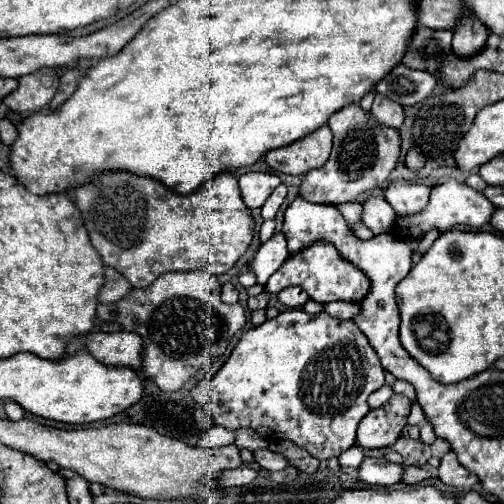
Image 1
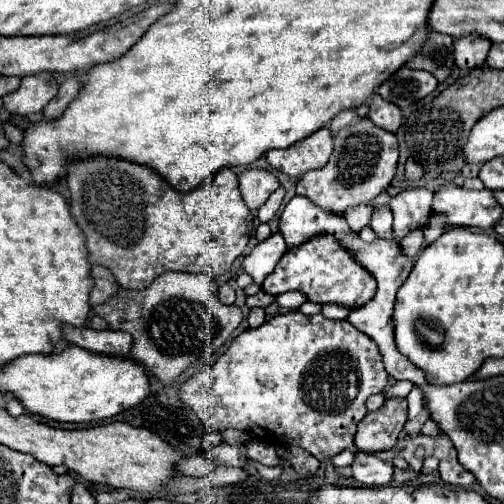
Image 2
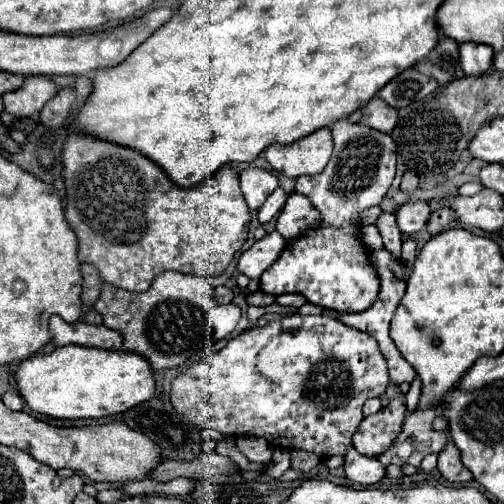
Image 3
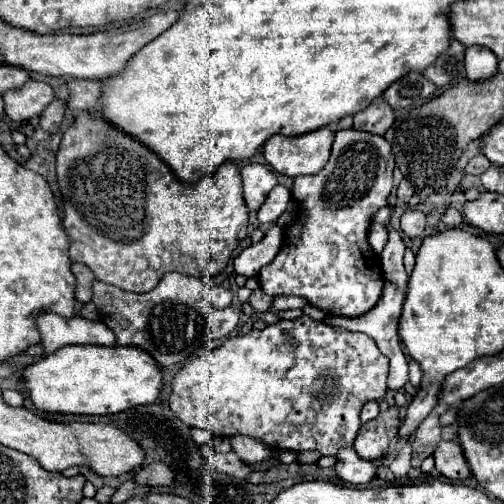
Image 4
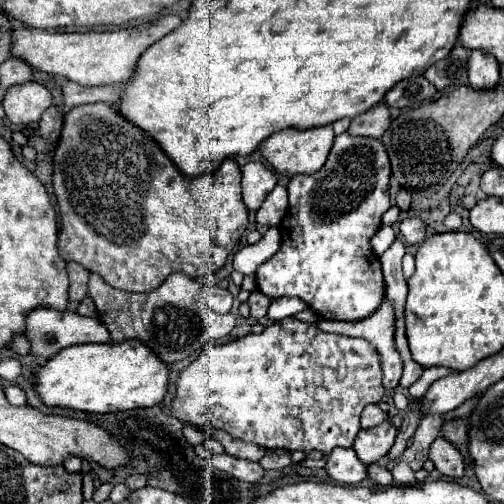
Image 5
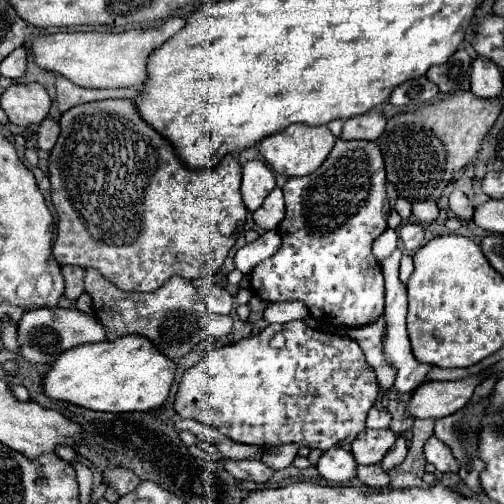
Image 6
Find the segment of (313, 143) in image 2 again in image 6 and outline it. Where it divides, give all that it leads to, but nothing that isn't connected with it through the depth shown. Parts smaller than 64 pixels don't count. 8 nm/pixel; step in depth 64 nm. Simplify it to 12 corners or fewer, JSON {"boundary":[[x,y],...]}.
{"boundary":[[292,124],[258,142],[268,166],[304,176],[328,158],[326,126]]}

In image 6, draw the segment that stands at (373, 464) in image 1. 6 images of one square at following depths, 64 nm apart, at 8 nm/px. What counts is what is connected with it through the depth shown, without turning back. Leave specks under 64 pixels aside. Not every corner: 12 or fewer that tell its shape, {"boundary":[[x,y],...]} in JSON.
{"boundary":[[344,448],[326,450],[316,468],[326,482],[346,484],[356,460]]}

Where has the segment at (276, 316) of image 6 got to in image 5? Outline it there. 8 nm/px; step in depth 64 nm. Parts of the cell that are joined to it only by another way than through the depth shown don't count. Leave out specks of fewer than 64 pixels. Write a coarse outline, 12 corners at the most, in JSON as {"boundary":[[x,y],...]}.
{"boundary":[[296,298],[272,300],[268,318],[278,322],[308,306]]}

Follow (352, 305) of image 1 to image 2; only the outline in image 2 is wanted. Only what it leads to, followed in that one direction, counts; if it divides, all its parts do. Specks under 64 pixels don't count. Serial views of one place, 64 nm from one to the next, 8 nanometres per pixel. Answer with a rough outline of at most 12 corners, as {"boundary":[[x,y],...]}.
{"boundary":[[322,306],[326,318],[344,320],[348,308],[340,306]]}

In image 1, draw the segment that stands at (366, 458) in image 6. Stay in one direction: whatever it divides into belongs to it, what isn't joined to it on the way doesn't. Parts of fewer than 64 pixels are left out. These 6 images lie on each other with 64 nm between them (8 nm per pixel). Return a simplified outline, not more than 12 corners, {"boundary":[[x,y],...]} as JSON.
{"boundary":[[394,394],[358,424],[364,450],[392,446],[410,400]]}

